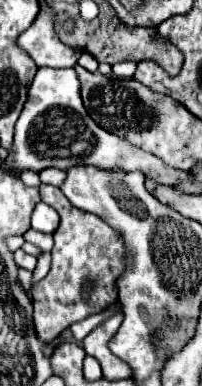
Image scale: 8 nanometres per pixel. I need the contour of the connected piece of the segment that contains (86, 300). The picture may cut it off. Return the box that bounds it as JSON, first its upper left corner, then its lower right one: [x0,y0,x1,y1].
[31,185,127,343]

